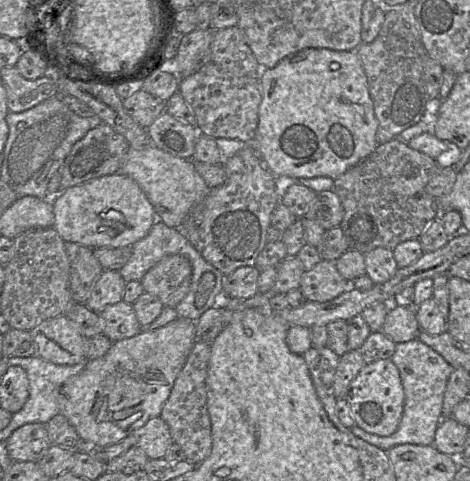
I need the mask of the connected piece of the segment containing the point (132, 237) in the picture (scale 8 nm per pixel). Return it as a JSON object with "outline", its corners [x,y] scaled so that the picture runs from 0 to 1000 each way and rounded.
{"outline":[[[249,358],[187,374],[106,412],[113,472],[136,503],[202,516],[279,511],[319,480],[330,437],[300,389],[272,364]]]}

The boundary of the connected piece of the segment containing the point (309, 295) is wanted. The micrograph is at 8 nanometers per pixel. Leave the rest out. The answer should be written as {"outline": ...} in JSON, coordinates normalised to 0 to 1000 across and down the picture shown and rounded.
{"outline":[[[683,538],[643,570],[634,601],[653,626],[696,628],[745,599],[751,599],[749,584],[723,572],[713,543]]]}

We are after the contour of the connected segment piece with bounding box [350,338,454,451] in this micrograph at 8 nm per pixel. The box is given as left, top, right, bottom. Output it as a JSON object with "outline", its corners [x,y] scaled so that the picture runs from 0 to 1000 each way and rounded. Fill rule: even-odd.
{"outline":[[[887,703],[866,711],[843,713],[832,748],[847,765],[860,815],[860,852],[845,894],[830,906],[806,906],[779,898],[760,884],[745,892],[760,909],[817,938],[826,938],[830,931],[851,923],[921,925],[928,892],[943,869],[945,815],[953,786],[966,765],[932,732]]]}

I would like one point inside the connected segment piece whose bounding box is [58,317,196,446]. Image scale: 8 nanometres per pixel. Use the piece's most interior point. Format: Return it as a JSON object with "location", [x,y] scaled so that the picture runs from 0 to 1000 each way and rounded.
{"location":[240,821]}

